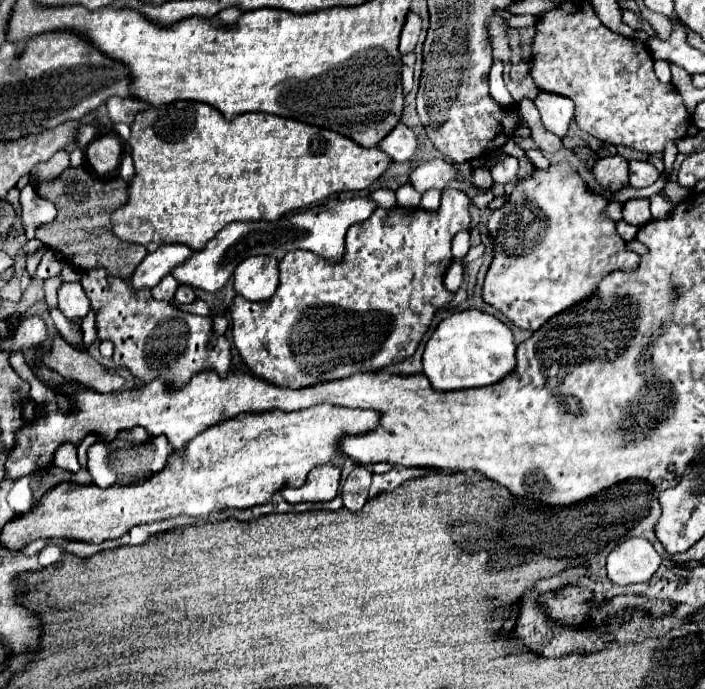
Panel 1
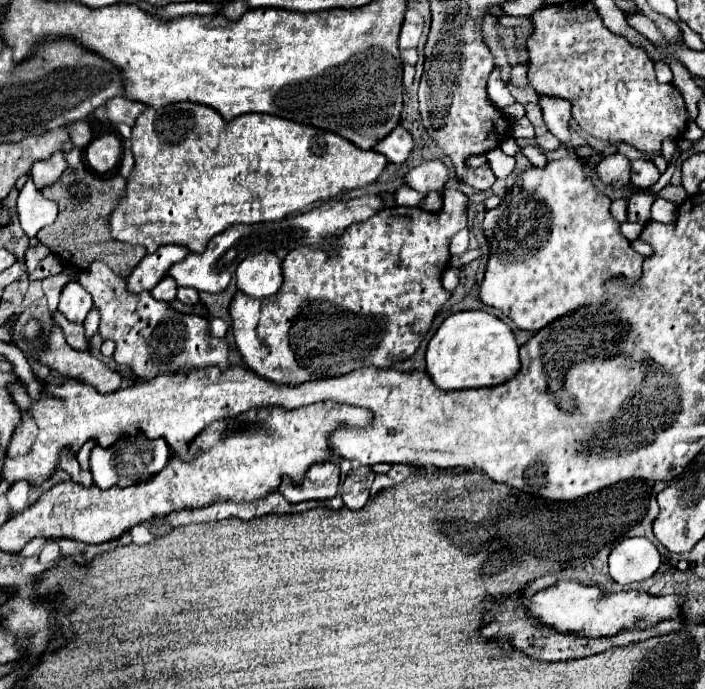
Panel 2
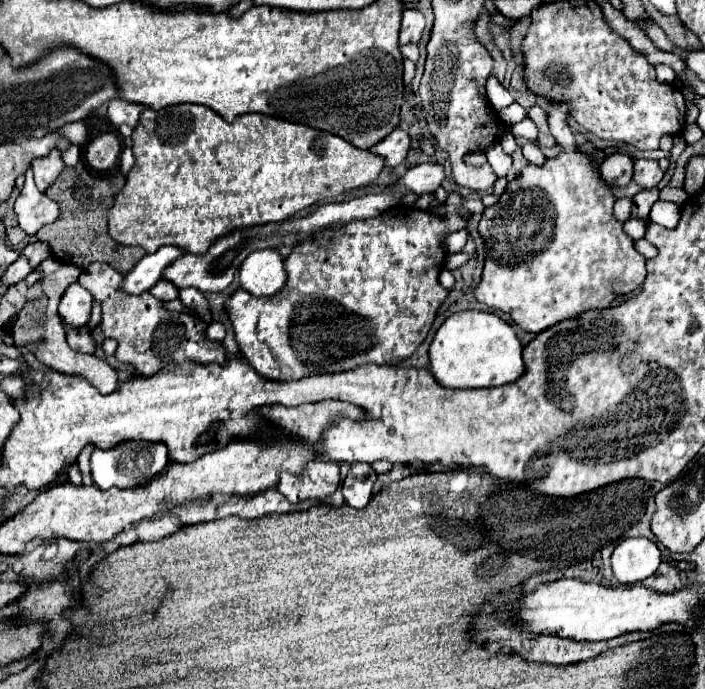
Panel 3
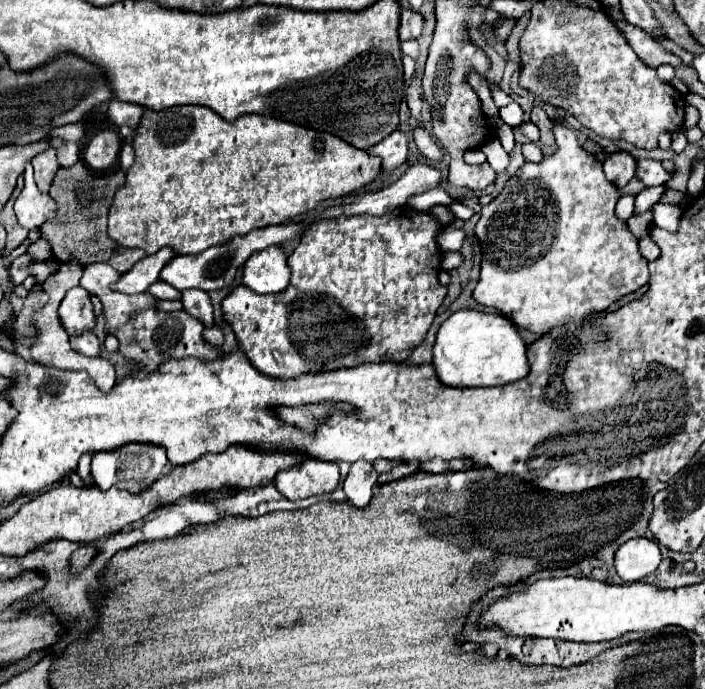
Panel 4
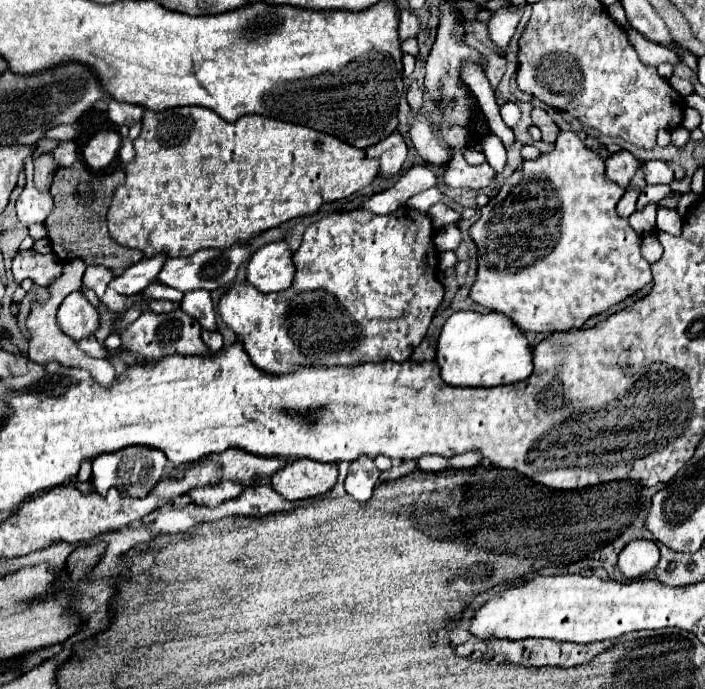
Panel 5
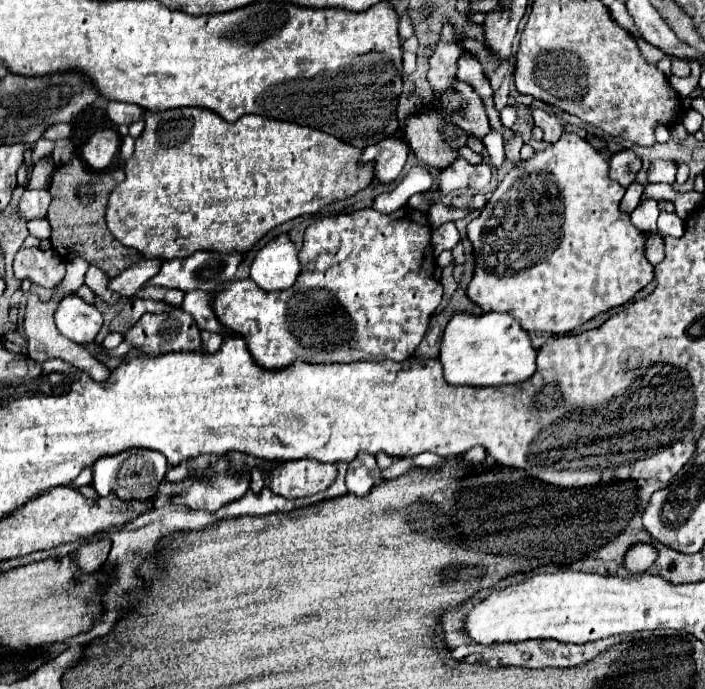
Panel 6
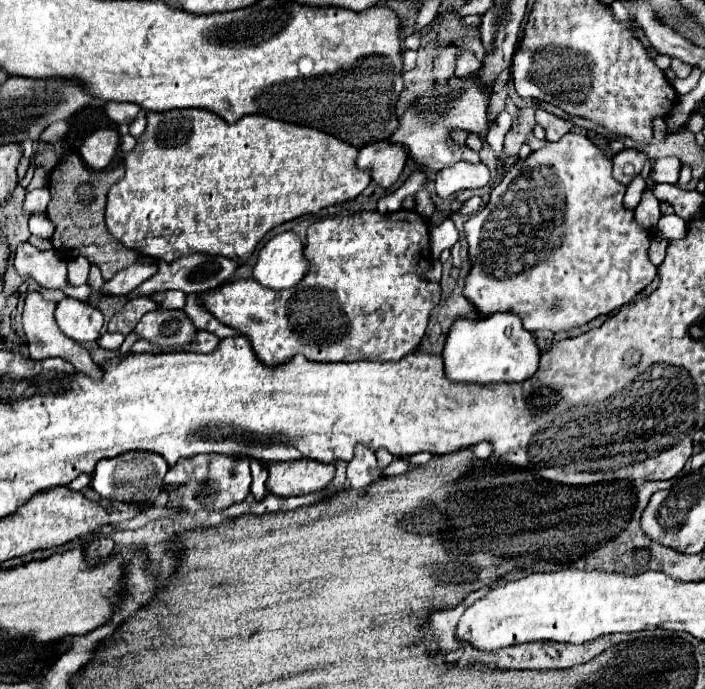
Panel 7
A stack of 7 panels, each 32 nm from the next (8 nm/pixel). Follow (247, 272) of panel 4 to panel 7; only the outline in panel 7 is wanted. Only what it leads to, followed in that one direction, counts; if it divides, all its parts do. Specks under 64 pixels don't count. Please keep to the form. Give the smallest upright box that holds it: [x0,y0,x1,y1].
[254,232,310,290]

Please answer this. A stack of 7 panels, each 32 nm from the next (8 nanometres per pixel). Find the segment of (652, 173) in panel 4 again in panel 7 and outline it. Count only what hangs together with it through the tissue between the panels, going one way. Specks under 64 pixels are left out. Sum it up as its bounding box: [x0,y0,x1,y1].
[652,156,682,184]

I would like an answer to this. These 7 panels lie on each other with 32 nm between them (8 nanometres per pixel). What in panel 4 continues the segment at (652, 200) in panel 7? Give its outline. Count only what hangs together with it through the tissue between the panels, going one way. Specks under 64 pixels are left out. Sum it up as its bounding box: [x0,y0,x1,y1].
[628,210,654,238]

